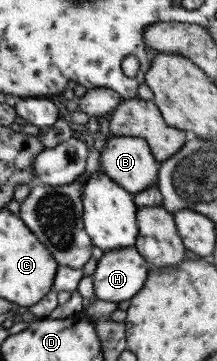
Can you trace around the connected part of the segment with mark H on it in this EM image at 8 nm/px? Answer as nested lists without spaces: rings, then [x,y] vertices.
[[[133,248],[103,252],[91,274],[94,297],[104,302],[130,300],[144,284],[147,262]]]

